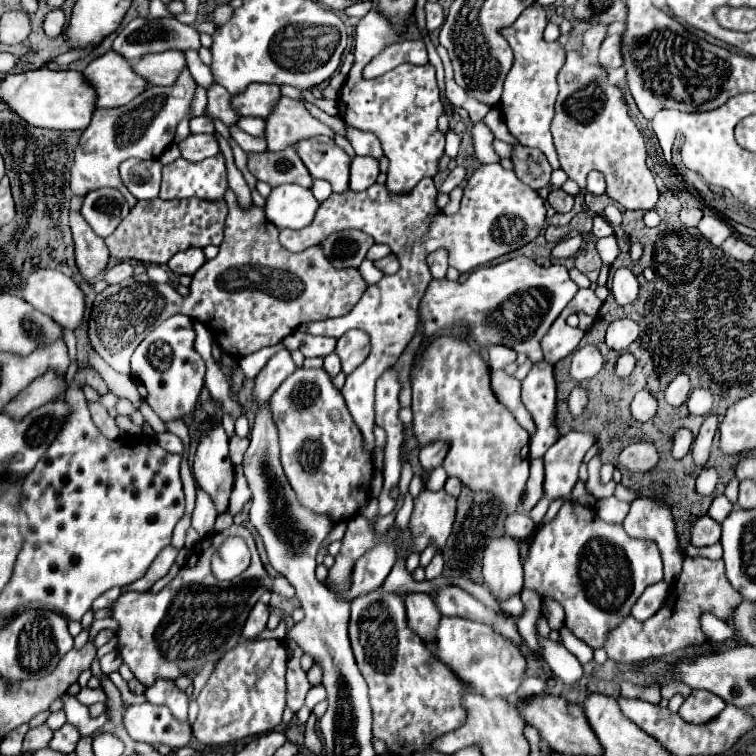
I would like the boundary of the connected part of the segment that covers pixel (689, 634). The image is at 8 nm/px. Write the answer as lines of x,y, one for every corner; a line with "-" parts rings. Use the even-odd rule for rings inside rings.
704,557
684,559
680,579
672,585
670,593
672,595
666,599
660,611
648,621
636,621
632,615
628,615
618,627
608,631
604,641
604,651
608,653
608,659
624,665
638,665
646,659
662,659
676,651
684,651
692,645
700,645
706,641
704,633
700,631
700,613
710,611
718,619
728,619
732,615
732,609
736,609
736,605
742,601
740,593
732,589
724,575
724,561
710,561
-
674,593
678,593
678,597

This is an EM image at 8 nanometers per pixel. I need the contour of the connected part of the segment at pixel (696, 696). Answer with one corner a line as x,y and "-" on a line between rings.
694,689
684,699
678,713
680,713
680,717
684,717
684,721
700,725
704,721
710,721
710,717
716,717
724,707
726,707
726,703
720,701
720,697
716,697
714,693
708,693
704,689

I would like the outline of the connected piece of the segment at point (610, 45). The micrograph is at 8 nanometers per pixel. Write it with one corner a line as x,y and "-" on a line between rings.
610,35
604,39
600,53
598,53
598,65
604,69
616,69
622,65
620,57
620,35

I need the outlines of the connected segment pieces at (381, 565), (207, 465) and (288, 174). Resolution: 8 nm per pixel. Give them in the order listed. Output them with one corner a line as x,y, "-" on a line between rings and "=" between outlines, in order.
380,543
374,549
370,549
366,555
360,557
360,561
356,561
354,581
348,591
348,597
344,597
344,599
352,601
354,597
370,593
376,587
380,587
384,583
384,579
388,577
394,563
396,563
396,545
394,543
384,543
384,545
=
216,425
200,437
192,473
198,487
214,501
218,515
226,513
234,489
234,465
228,455
228,435
222,425
=
286,147
284,151
262,151
248,153
248,171
258,179
268,183
270,187
278,187
282,183
296,183
302,187
312,187
312,175
306,165
300,161
294,147

